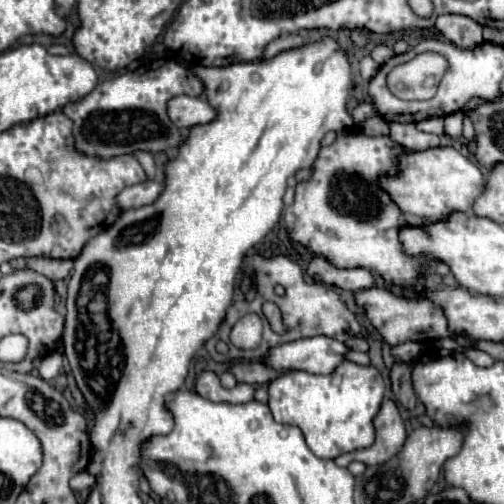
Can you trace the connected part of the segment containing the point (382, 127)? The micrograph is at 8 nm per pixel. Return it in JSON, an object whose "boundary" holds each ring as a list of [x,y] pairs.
{"boundary":[[[378,115],[370,117],[370,121],[364,121],[360,125],[360,129],[362,129],[362,133],[370,133],[370,135],[388,135],[390,133],[388,131],[388,123]]]}

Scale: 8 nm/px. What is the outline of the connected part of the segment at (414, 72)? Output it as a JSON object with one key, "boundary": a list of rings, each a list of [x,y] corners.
{"boundary":[[[418,53],[388,75],[390,91],[400,99],[428,99],[428,77],[444,77],[448,61],[440,53]]]}

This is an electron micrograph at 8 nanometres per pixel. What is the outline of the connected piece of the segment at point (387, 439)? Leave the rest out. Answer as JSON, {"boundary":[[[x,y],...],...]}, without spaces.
{"boundary":[[[384,401],[376,419],[374,419],[374,425],[376,425],[376,441],[372,447],[368,449],[360,449],[360,451],[354,451],[354,453],[346,453],[346,455],[340,455],[336,459],[338,465],[342,467],[348,467],[348,463],[352,461],[360,461],[368,467],[374,467],[374,465],[382,465],[386,463],[390,457],[394,457],[404,441],[406,441],[406,427],[404,427],[404,421],[398,413],[398,407],[394,401]]]}

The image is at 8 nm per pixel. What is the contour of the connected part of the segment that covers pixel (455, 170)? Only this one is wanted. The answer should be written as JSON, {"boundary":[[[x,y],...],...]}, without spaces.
{"boundary":[[[436,147],[402,157],[402,173],[398,173],[398,177],[386,177],[382,189],[394,197],[404,213],[416,215],[424,223],[438,223],[446,221],[456,211],[464,213],[472,207],[476,197],[484,191],[484,175],[454,147]]]}

